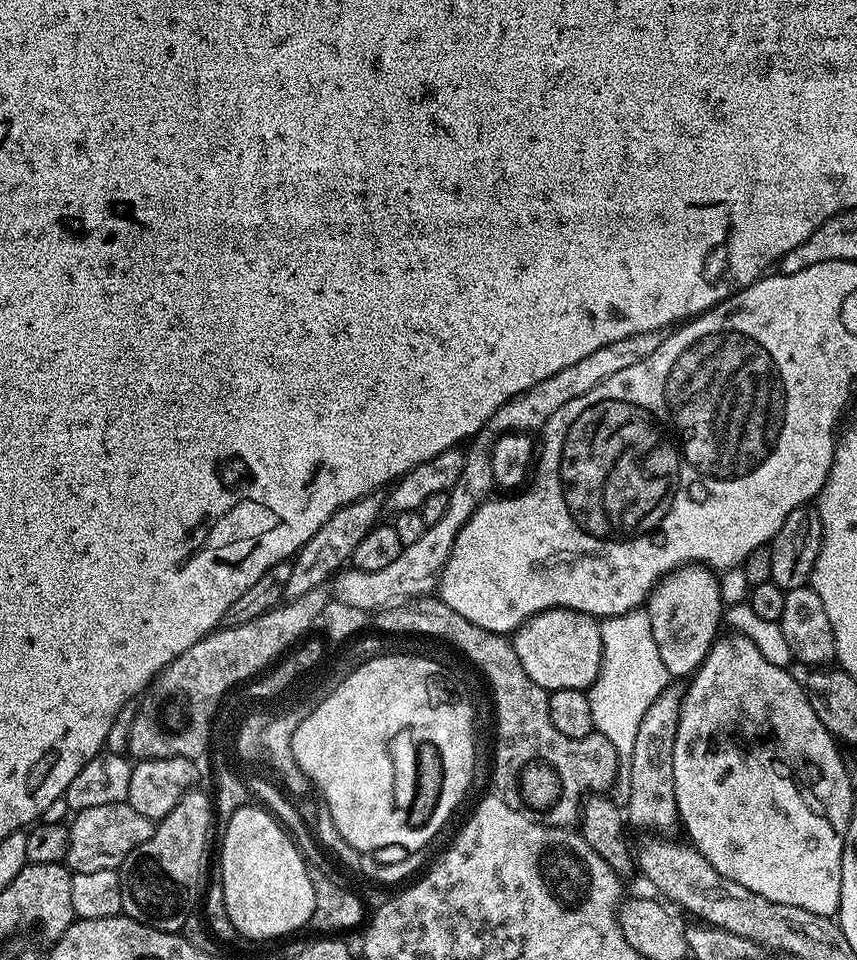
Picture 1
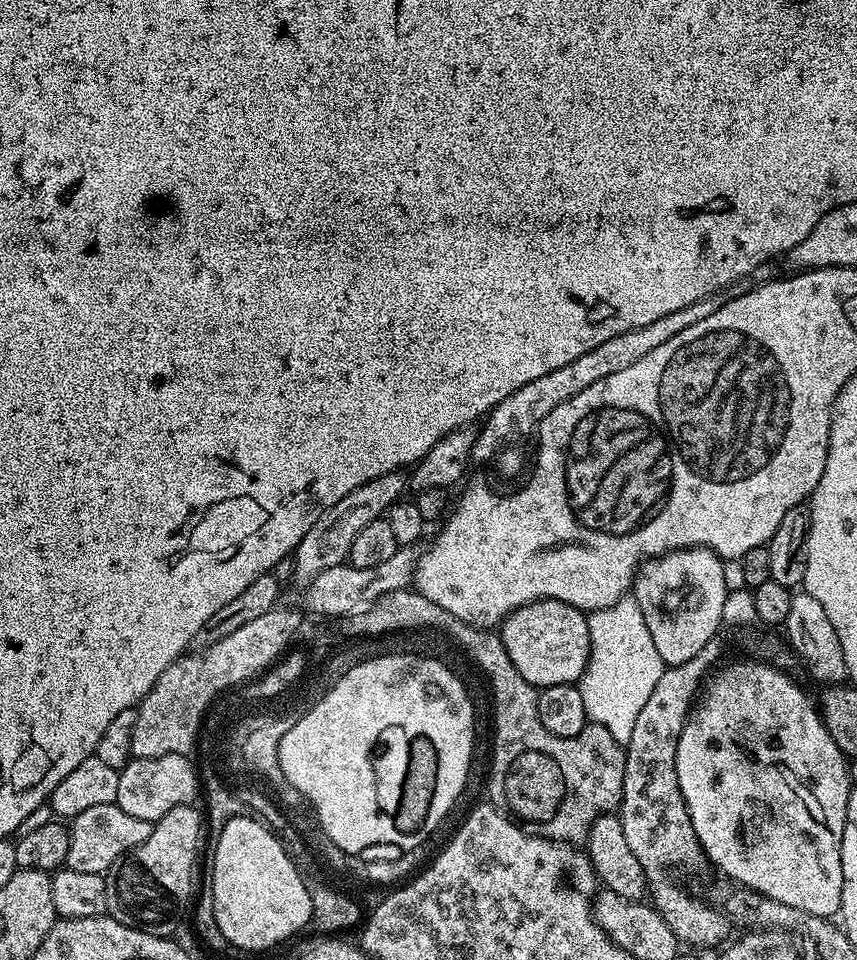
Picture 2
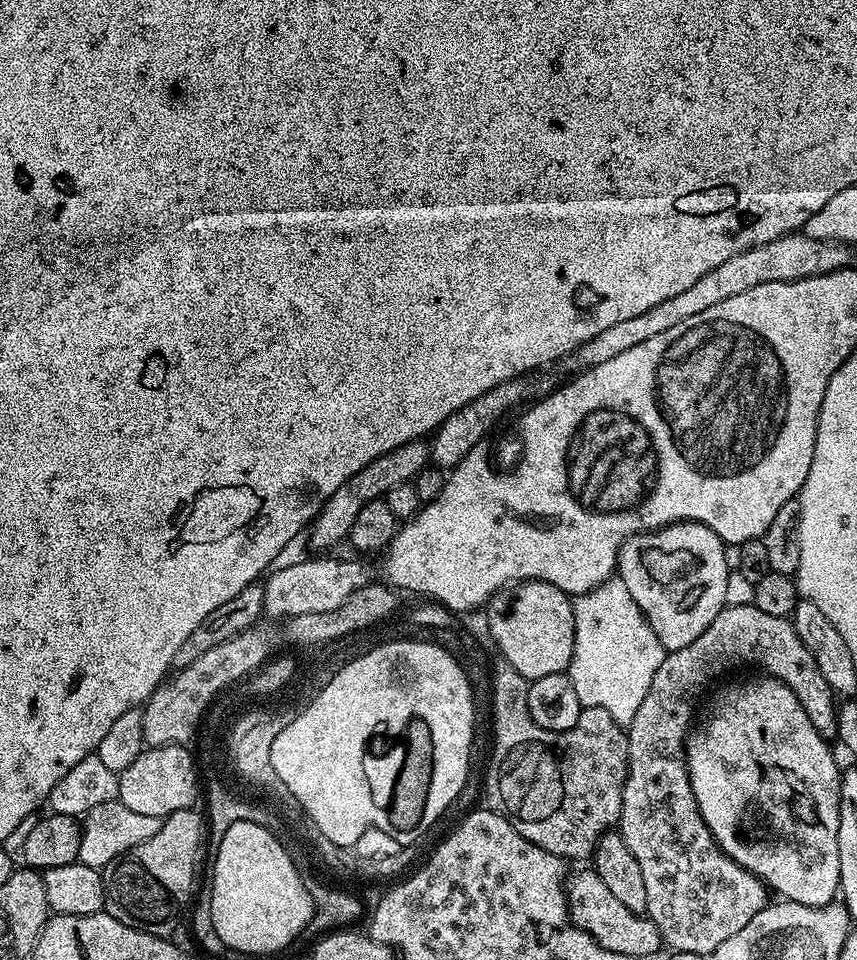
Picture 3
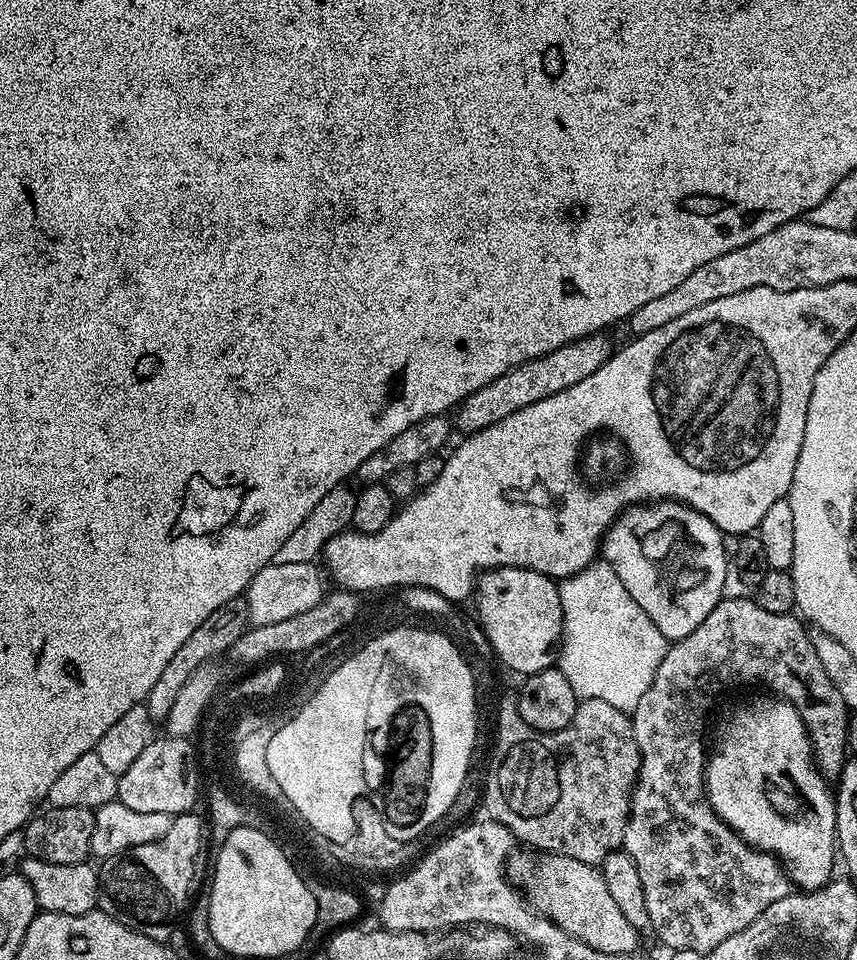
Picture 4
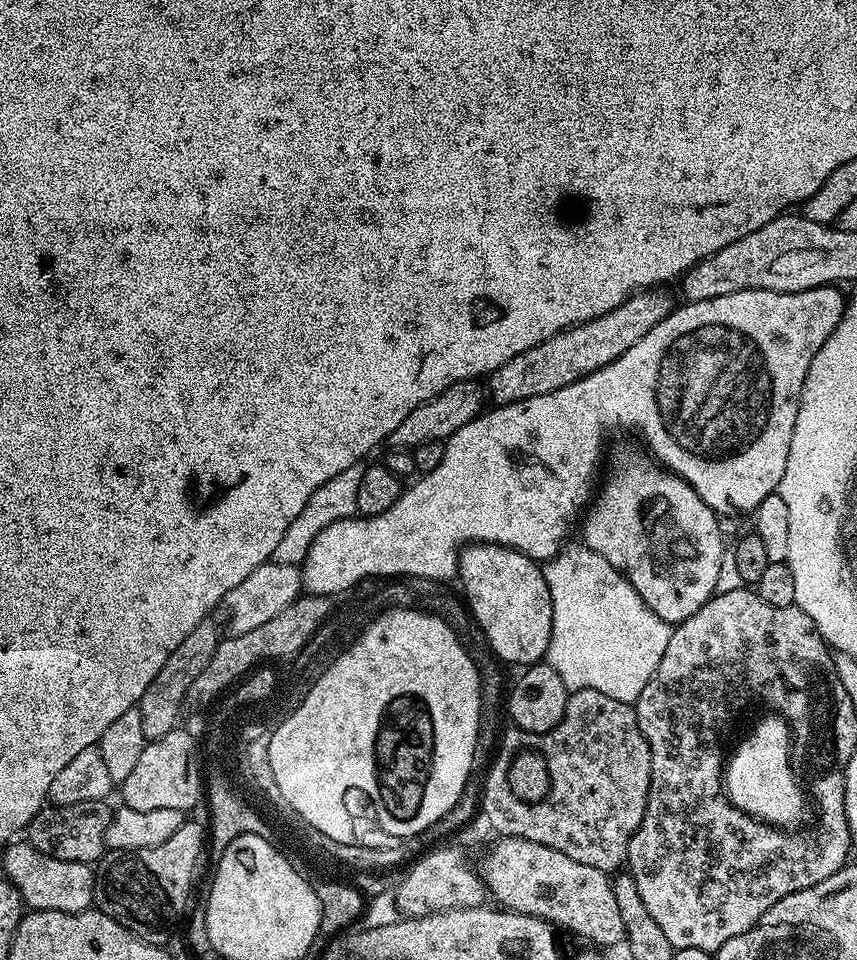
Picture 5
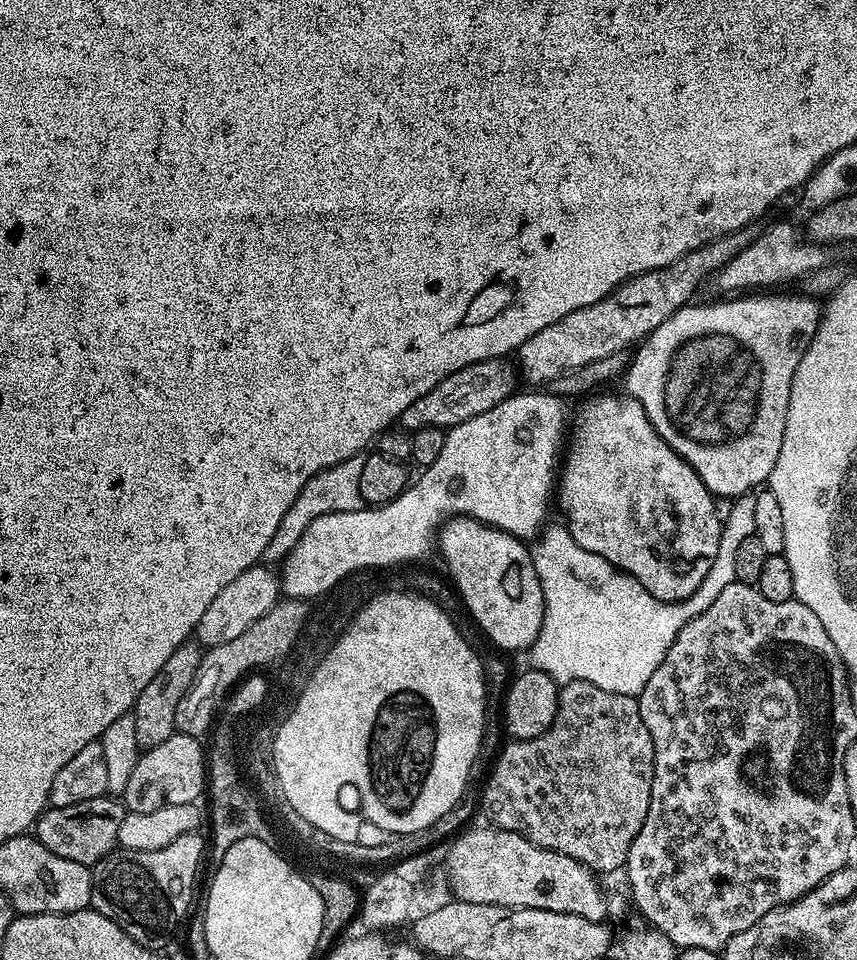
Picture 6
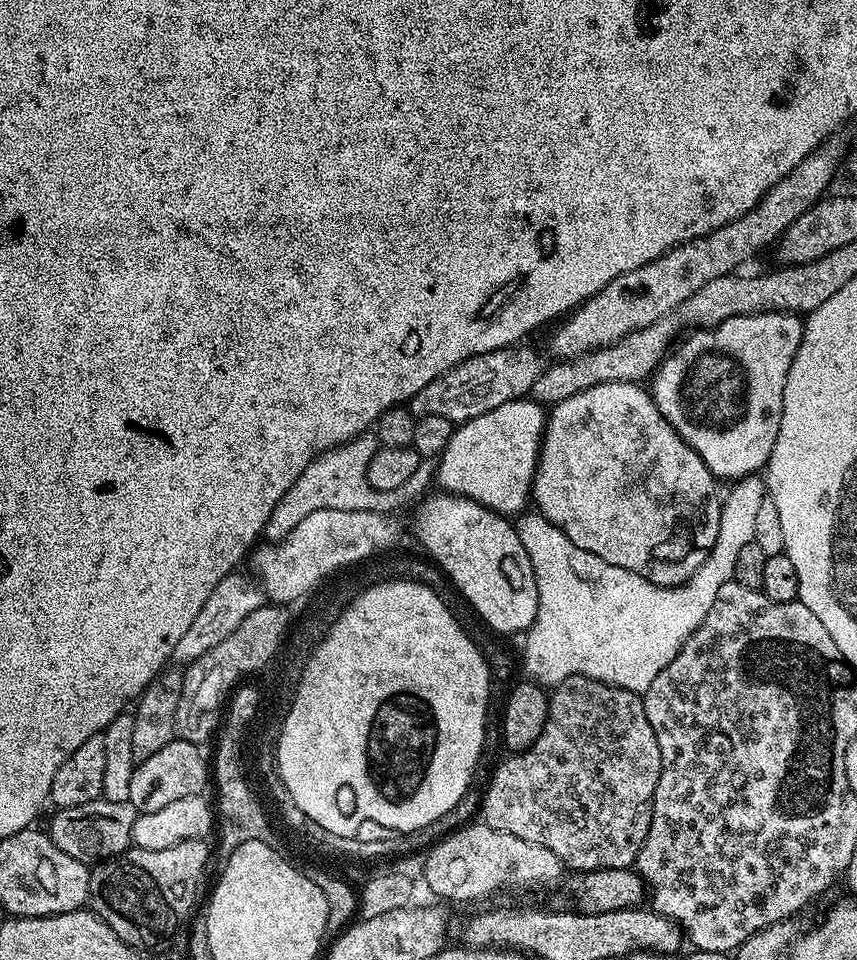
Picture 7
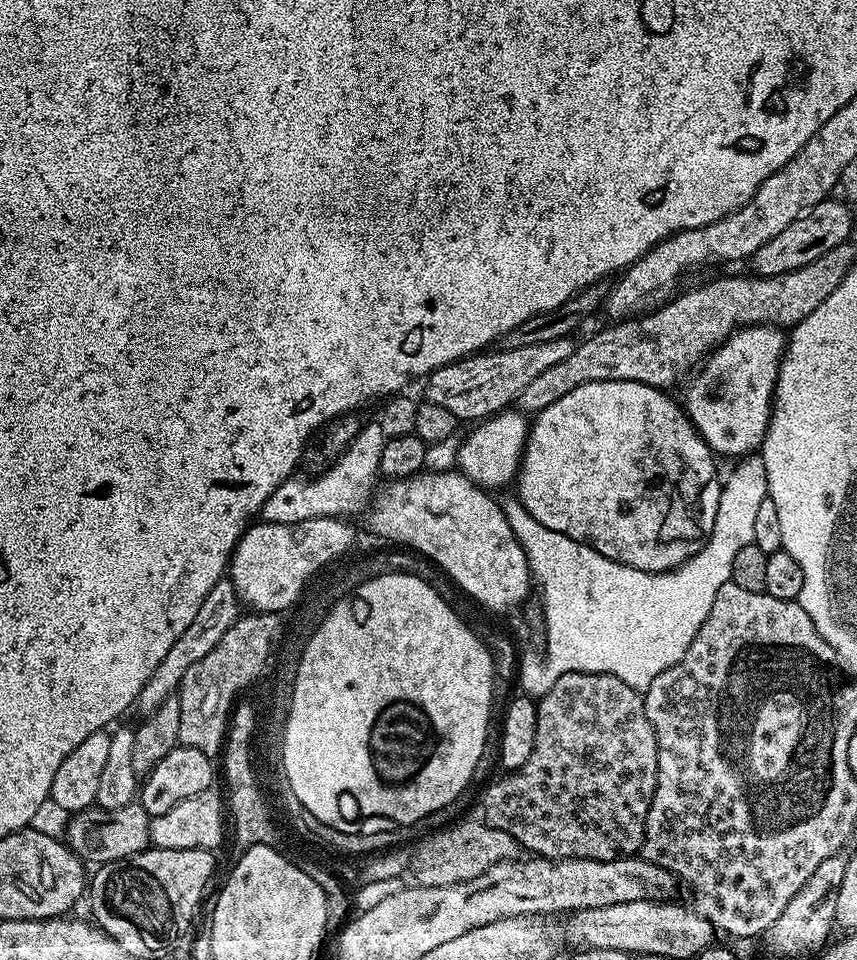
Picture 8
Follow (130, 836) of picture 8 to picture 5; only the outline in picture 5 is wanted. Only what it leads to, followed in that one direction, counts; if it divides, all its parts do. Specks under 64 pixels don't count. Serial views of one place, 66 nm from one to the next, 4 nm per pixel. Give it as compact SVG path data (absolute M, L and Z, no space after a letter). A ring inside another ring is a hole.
M102 800L94 802L74 802L74 806L45 806L40 809L38 815L29 822L26 829L26 839L34 845L42 854L50 854L59 860L66 862L82 862L95 865L106 851L106 826L110 826L113 809Z

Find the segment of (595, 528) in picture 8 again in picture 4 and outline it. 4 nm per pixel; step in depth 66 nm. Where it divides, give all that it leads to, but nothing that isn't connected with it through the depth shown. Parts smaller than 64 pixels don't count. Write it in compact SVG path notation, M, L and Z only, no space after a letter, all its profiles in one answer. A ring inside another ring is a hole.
M657 500L625 508L620 513L620 516L608 527L608 531L604 533L602 556L606 563L622 578L622 586L626 586L630 598L634 598L638 602L638 606L644 608L644 613L650 618L650 622L654 622L654 626L658 626L658 630L668 641L675 642L686 638L686 634L694 634L694 630L698 630L698 626L702 626L702 622L706 619L706 614L710 614L710 610L714 610L714 606L718 606L718 602L725 599L726 552L724 556L723 539L725 540L725 537L718 534L718 529L714 526L710 516L703 516L701 512L692 509L691 506L679 500Z

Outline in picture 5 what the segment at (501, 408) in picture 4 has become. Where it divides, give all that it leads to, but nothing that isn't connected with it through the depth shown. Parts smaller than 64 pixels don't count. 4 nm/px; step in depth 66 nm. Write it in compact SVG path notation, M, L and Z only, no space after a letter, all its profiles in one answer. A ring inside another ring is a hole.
M664 290L637 292L614 310L567 328L564 332L554 334L554 338L546 338L546 342L510 358L510 362L487 377L487 395L493 405L499 406L562 390L562 386L570 386L617 360L623 352L630 350L630 346L634 346L634 342L638 342L650 329L658 326L658 322L662 322L662 318L666 318L673 307L674 301Z

